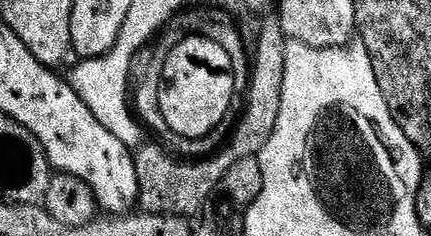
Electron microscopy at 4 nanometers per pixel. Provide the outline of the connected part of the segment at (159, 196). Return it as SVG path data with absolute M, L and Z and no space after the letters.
M270 19L263 23L258 33L258 42L252 45L252 68L249 72L248 92L244 97L245 109L228 140L213 155L201 159L179 159L158 143L138 146L134 153L134 166L141 212L162 213L165 217L193 217L205 210L220 179L228 175L232 166L240 163L240 159L257 157L261 153L264 143L272 139L272 131L276 131L276 119L280 119L287 40L278 20Z

